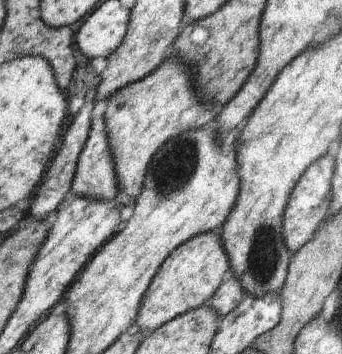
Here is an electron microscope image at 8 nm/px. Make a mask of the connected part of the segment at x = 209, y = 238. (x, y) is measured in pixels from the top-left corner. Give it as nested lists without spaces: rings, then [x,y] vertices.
[[[219,230],[202,233],[176,247],[155,272],[135,317],[132,332],[149,337],[163,324],[188,311],[208,304],[212,295],[230,274],[229,260],[221,243]]]

